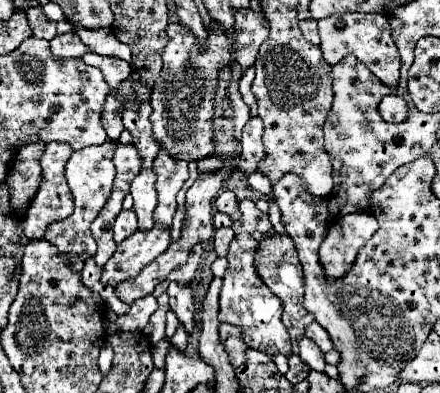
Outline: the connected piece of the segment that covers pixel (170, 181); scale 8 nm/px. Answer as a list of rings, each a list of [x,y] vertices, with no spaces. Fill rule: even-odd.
[[[160,149],[160,155],[154,161],[154,171],[158,173],[155,187],[160,195],[160,203],[154,210],[153,218],[155,223],[170,225],[176,211],[176,195],[188,179],[188,163],[174,161],[166,151]]]

